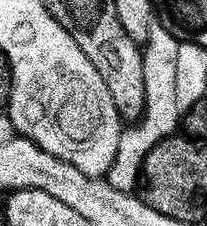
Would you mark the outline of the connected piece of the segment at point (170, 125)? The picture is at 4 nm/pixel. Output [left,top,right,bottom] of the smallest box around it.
[105,16,181,192]

